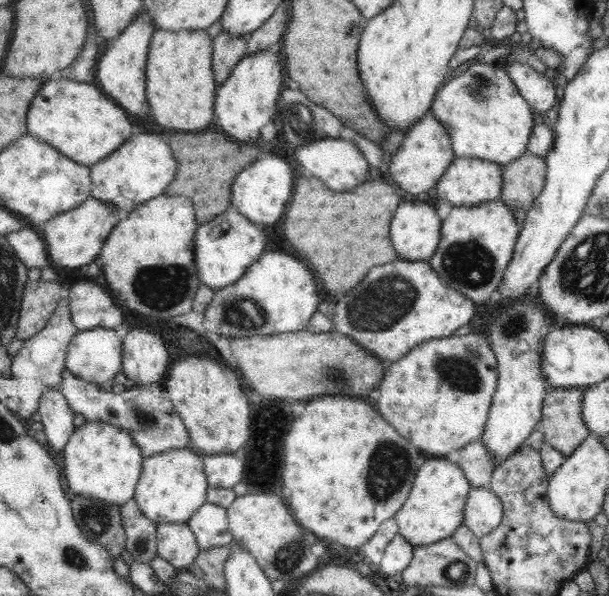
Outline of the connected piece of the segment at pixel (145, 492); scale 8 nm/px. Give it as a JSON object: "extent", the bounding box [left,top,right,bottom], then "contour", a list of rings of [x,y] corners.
{"extent":[133,447,208,523],"contour":[[[186,447],[144,458],[133,498],[140,511],[154,523],[182,523],[187,522],[207,502],[208,488],[203,458],[197,450]]]}

